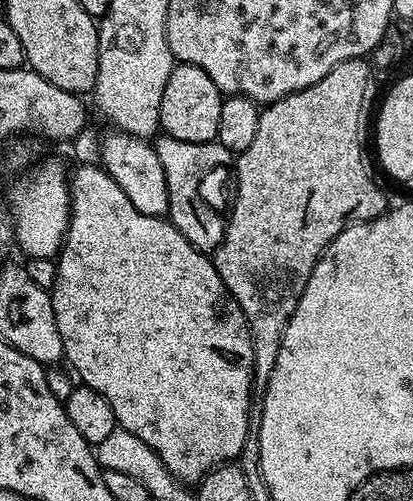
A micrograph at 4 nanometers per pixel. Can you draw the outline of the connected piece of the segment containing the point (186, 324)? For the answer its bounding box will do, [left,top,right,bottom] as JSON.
[49,163,254,483]

